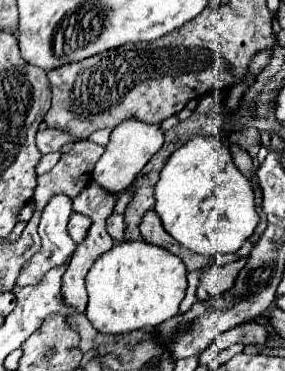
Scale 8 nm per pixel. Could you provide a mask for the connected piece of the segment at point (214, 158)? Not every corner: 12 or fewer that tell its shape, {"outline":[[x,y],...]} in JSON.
{"outline":[[214,136],[180,146],[154,196],[164,230],[210,258],[260,222]]}

